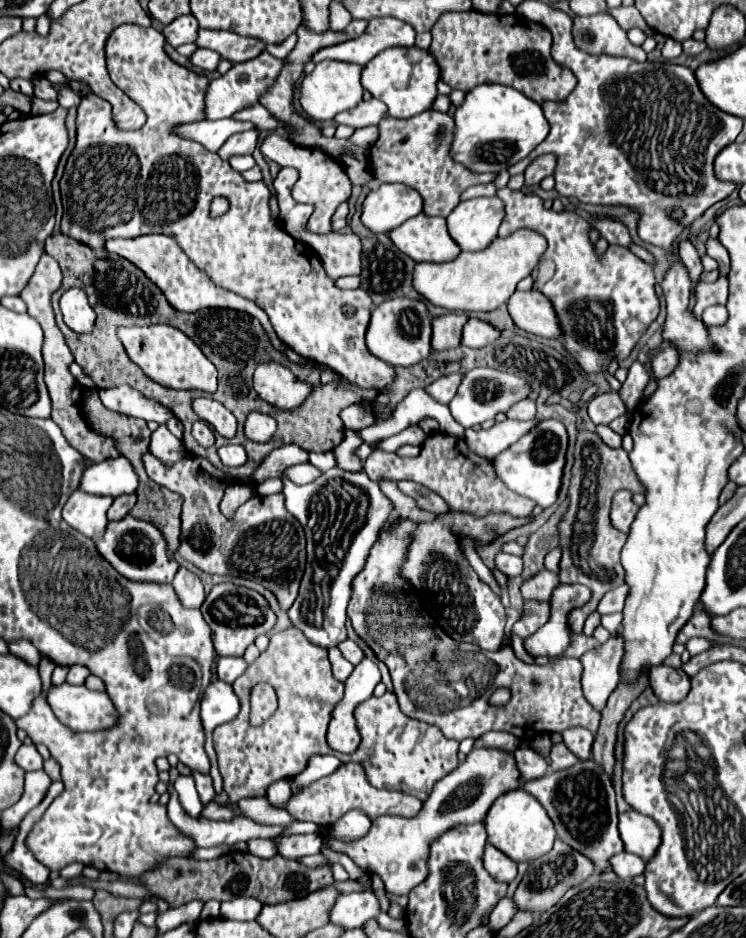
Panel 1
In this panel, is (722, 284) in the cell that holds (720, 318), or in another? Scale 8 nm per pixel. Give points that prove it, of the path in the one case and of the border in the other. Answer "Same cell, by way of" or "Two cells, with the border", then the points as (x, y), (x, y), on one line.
Two cells, with the border (702, 319), (702, 312), (704, 312), (704, 310), (706, 310), (707, 307), (713, 305), (726, 305)

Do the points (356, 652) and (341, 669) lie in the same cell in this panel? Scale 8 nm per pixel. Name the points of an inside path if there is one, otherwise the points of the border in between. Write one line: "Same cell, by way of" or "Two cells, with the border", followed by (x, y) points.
Two cells, with the border (338, 647), (340, 649), (340, 652), (342, 652), (342, 656), (344, 656), (344, 658), (346, 658), (348, 662), (351, 662), (355, 667)

